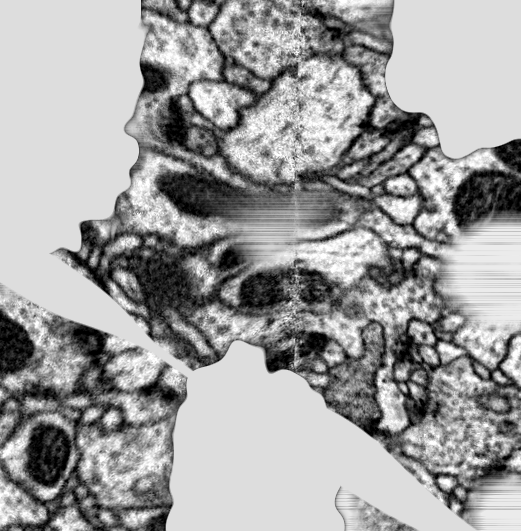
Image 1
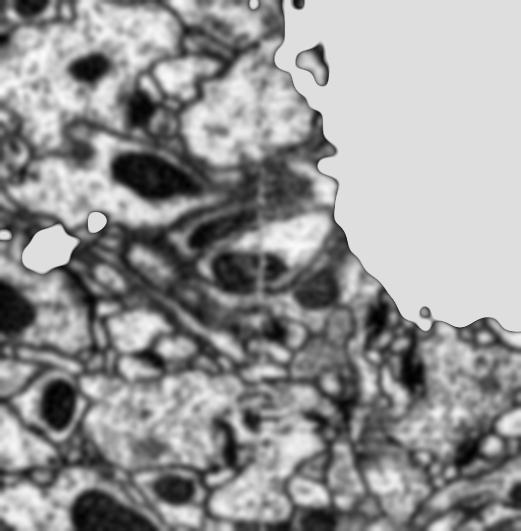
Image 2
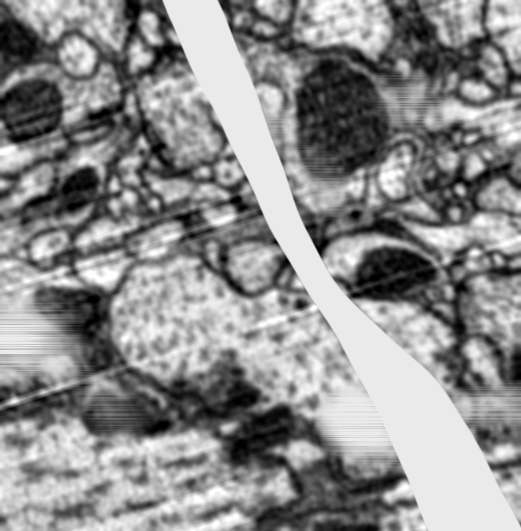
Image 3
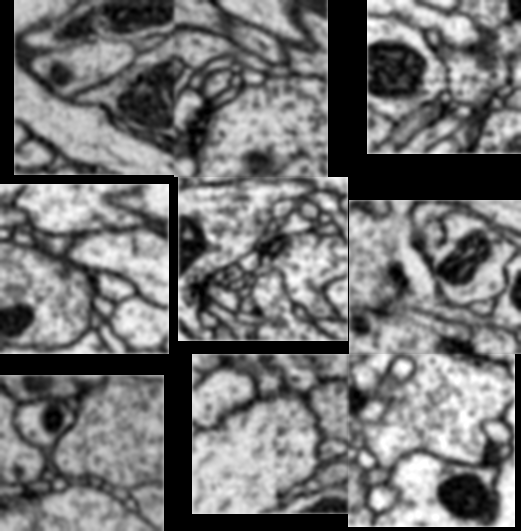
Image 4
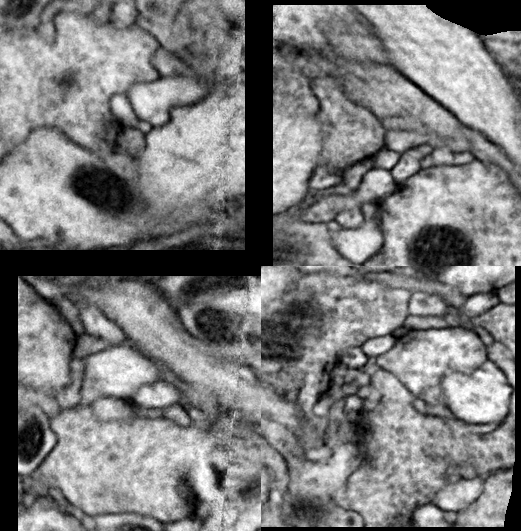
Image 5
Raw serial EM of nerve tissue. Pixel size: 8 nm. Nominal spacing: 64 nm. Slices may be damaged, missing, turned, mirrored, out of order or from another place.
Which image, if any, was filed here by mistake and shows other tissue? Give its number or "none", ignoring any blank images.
3

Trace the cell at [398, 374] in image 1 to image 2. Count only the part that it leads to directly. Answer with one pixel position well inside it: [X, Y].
[382, 341]

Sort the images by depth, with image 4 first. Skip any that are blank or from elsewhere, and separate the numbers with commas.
4, 5, 2, 1

